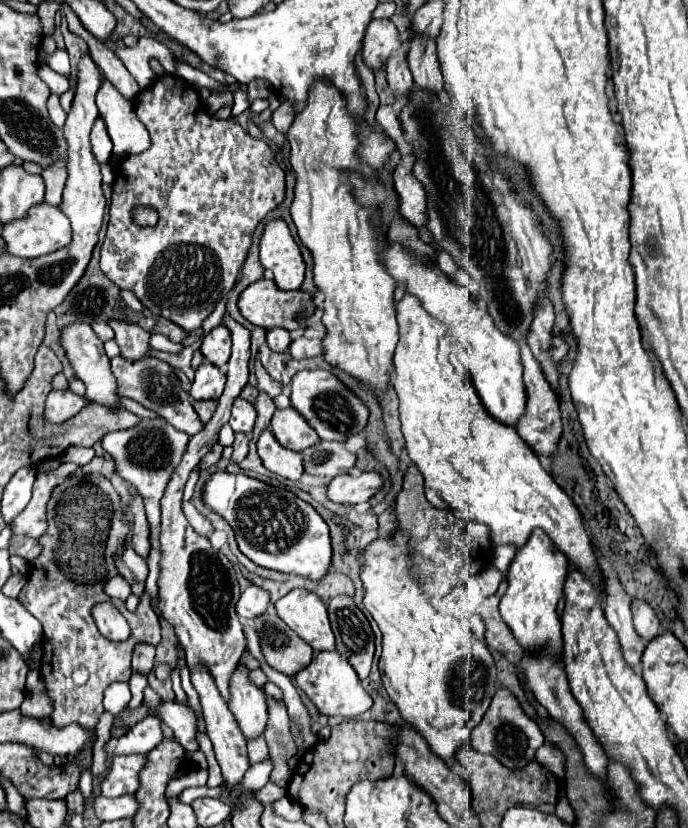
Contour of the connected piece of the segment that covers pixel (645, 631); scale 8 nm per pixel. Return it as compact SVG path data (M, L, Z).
M634 600L632 602L632 614L634 614L634 628L636 632L642 636L644 642L650 642L658 636L658 616L654 614L654 610L644 602L644 600Z

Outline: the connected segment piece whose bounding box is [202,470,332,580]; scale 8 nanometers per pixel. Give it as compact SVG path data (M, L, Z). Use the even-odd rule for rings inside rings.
M214 472L204 484L202 502L222 516L234 530L242 554L258 566L320 580L330 566L330 536L322 516L304 500L284 488L270 486L246 474Z

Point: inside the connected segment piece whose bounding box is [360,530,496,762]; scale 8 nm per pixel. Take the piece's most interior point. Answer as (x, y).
(440, 677)

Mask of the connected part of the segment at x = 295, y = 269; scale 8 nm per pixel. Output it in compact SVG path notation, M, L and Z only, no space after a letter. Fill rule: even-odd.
M274 218L264 226L260 262L274 272L274 282L280 290L296 290L302 286L306 264L300 246L294 242L288 224L282 218Z

